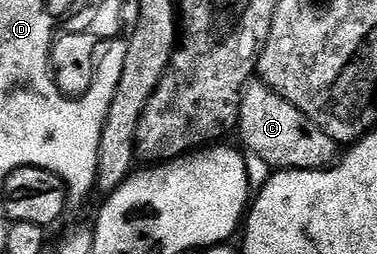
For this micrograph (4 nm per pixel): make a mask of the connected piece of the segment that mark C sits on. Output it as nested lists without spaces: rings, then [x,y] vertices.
[[[249,81],[240,96],[240,123],[238,134],[244,140],[243,148],[258,155],[273,170],[327,169],[337,160],[338,143],[314,124],[298,107],[294,107],[282,95],[268,88],[263,81]]]

